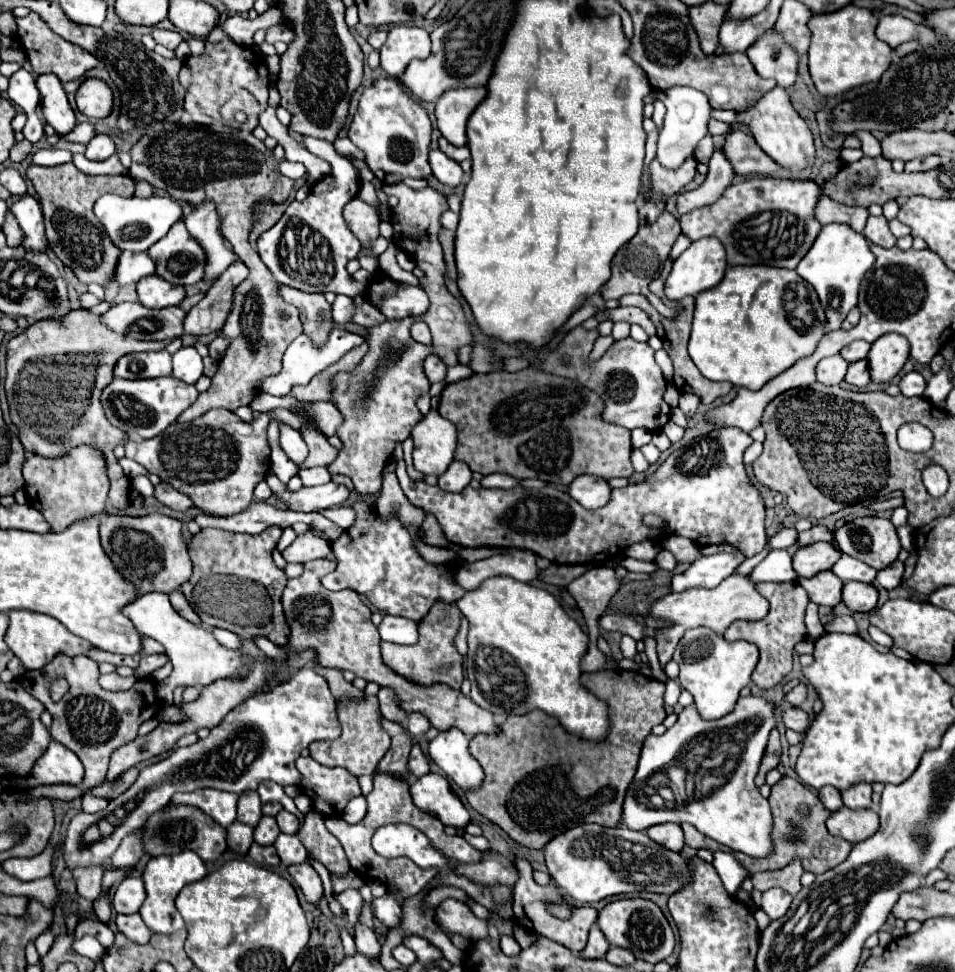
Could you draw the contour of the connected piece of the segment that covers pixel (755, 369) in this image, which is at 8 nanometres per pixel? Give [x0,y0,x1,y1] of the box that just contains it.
[688,266,826,391]

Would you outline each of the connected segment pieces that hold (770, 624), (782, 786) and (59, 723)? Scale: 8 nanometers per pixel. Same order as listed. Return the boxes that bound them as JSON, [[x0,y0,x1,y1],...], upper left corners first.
[[724,582,808,690],[680,776,852,874],[42,654,162,792]]

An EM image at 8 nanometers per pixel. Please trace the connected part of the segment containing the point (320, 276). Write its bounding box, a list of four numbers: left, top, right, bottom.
[258,138,364,296]

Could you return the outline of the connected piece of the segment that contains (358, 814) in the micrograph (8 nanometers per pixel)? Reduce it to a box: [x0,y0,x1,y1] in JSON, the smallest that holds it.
[342,796,366,824]

